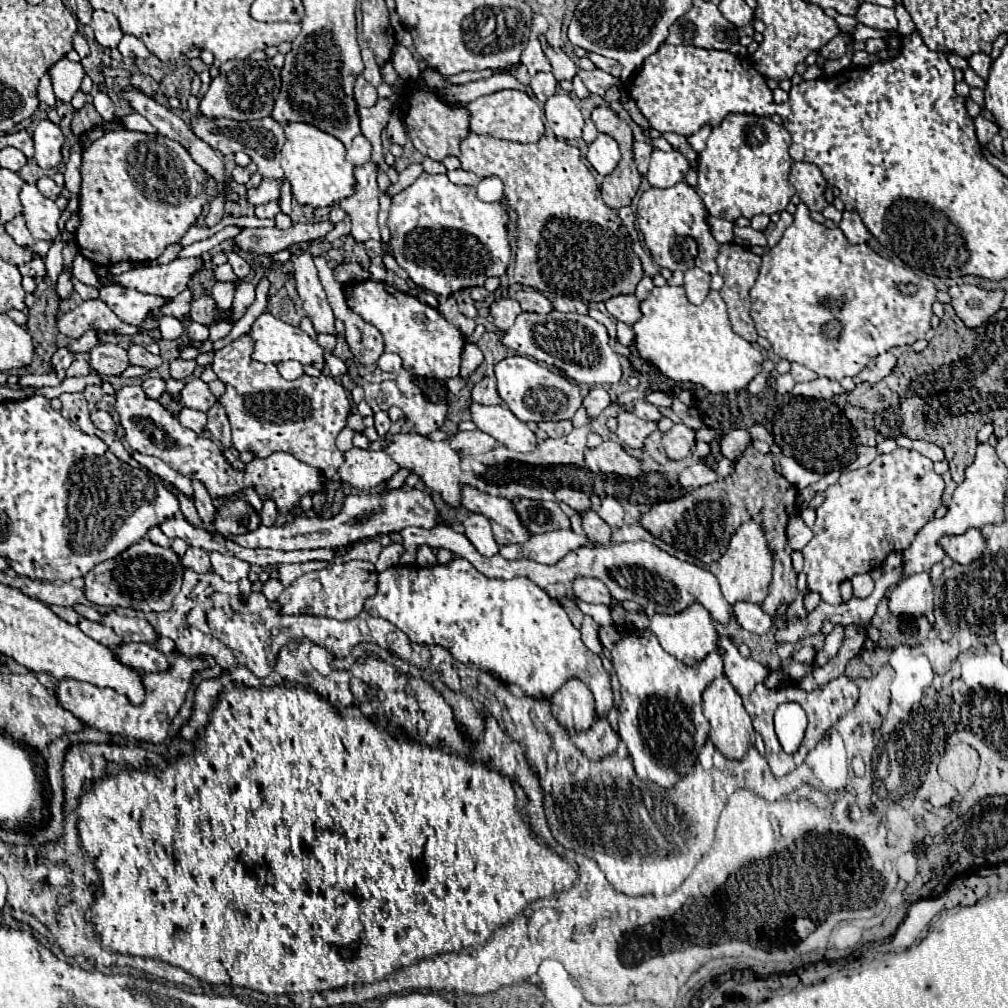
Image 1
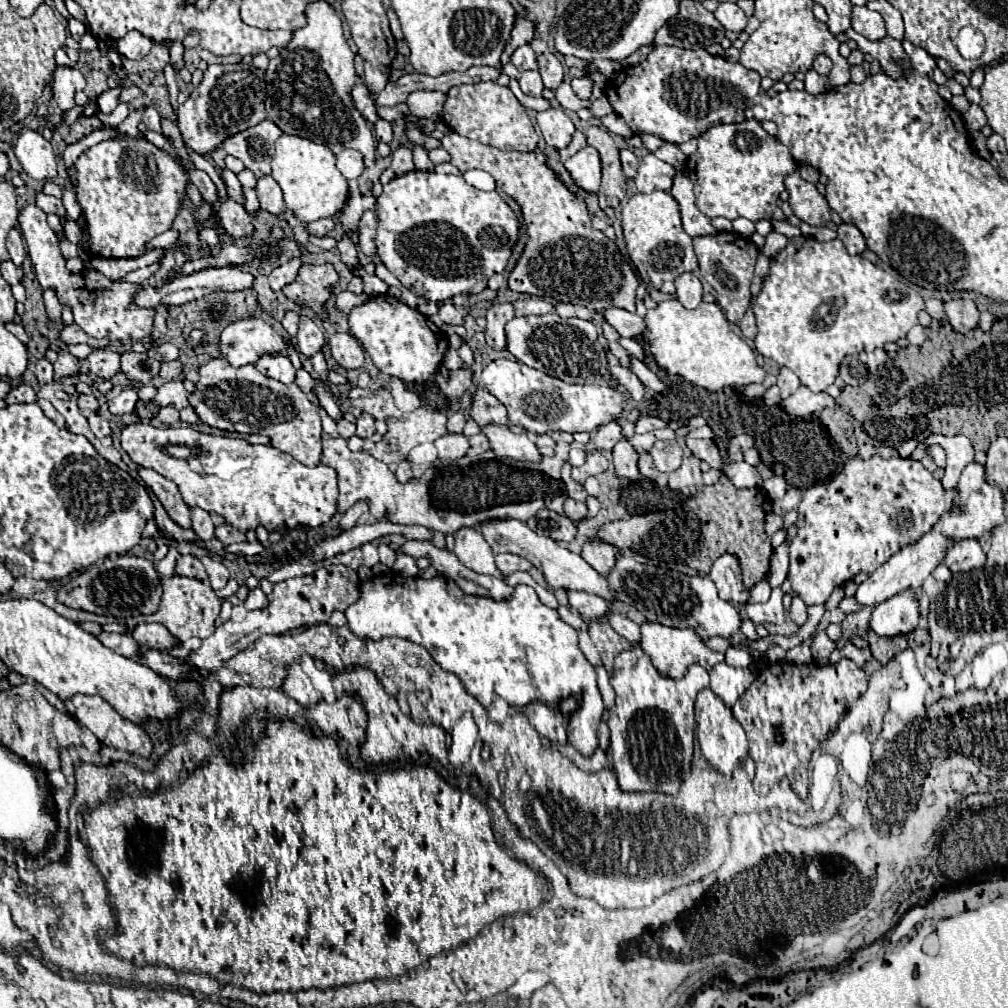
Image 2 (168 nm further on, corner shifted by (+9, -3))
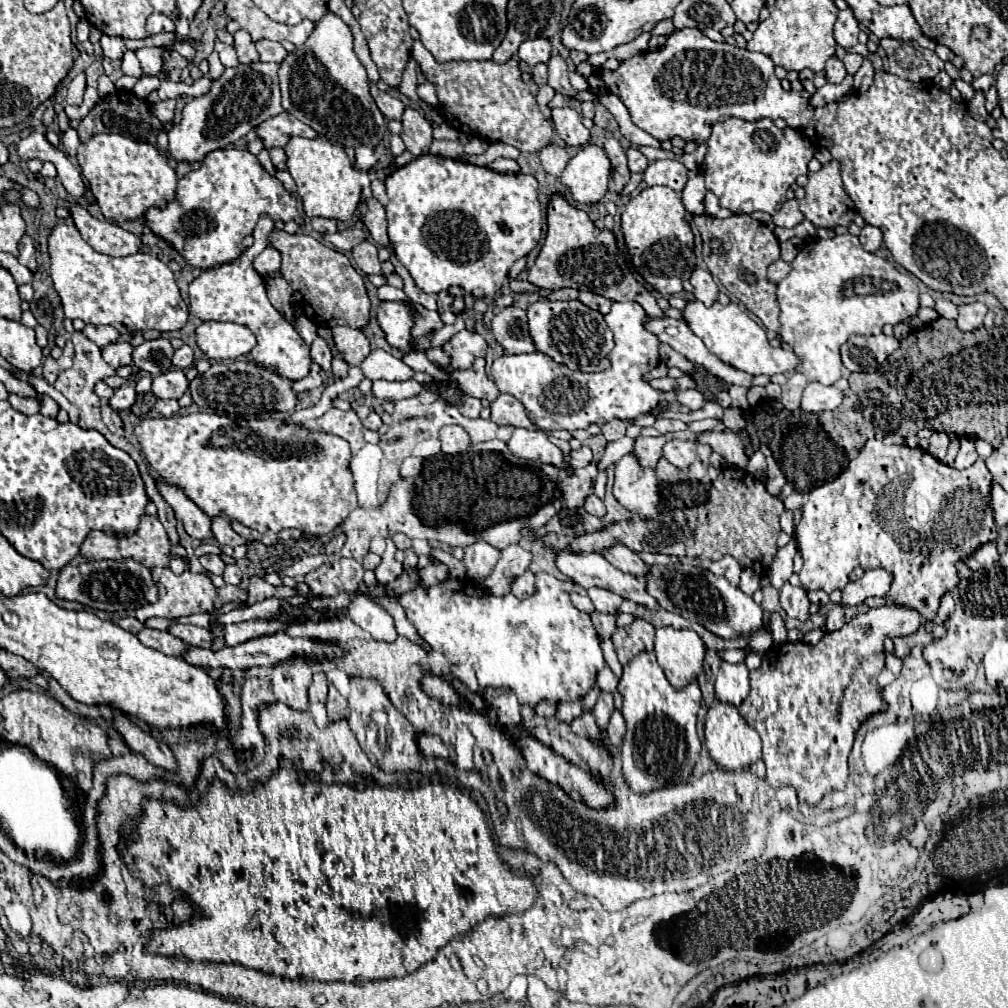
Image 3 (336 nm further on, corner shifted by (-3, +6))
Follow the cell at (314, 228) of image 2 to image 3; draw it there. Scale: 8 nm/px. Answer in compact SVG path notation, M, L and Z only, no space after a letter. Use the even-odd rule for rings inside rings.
M314 217L310 221L312 229L318 233L336 233L336 221L334 219L322 219L322 217Z

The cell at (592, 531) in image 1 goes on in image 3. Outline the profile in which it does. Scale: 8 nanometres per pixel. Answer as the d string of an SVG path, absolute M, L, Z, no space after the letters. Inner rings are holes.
M614 545L604 551L606 561L610 561L616 569L634 575L634 577L644 577L648 573L648 565L638 557L638 553L630 551L624 545Z

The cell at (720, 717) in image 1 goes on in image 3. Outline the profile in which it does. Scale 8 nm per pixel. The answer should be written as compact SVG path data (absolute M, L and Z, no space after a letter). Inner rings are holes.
M716 701L708 713L706 713L706 749L710 757L726 771L740 771L744 767L750 767L754 761L762 757L762 743L758 733L742 719L738 709L730 703Z

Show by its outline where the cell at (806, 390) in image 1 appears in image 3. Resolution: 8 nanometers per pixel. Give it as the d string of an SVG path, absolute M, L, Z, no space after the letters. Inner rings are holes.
M808 383L802 395L802 409L808 413L822 413L828 409L836 409L844 399L844 393L830 385L820 385L820 383Z

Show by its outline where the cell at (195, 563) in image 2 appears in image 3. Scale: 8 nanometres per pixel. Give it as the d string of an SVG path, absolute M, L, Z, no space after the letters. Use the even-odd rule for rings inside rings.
M202 555L200 557L200 563L202 563L202 567L206 569L206 571L210 571L210 573L214 573L214 575L222 575L224 573L224 561L220 559L220 555Z

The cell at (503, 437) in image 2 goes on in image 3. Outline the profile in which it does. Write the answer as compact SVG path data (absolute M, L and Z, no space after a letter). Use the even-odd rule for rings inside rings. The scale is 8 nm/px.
M514 429L508 449L512 455L524 459L524 461L538 461L538 463L548 463L558 469L566 469L568 463L564 461L564 453L548 441L546 433L542 431L528 431L528 429Z

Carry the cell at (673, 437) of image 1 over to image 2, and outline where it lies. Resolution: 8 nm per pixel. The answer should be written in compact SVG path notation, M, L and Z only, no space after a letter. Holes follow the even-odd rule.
M658 440L652 448L650 448L650 454L654 458L654 464L660 472L672 472L680 466L682 462L682 448L676 440Z

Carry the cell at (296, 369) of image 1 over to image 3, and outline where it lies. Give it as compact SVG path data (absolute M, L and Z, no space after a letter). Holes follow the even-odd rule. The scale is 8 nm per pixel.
M262 217L254 229L254 243L238 259L228 265L212 267L202 271L188 289L190 295L190 313L202 321L230 321L248 327L256 335L256 347L250 351L250 359L262 367L276 371L278 375L298 381L310 371L310 347L302 341L296 329L274 309L266 295L264 279L252 267L252 261L266 249L268 235L274 229L270 217Z

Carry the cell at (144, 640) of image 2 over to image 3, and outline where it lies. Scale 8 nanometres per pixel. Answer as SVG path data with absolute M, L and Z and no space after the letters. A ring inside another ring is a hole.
M172 625L168 631L176 637L180 637L184 643L194 645L194 647L204 647L204 649L210 649L216 639L210 629L196 627L196 625Z

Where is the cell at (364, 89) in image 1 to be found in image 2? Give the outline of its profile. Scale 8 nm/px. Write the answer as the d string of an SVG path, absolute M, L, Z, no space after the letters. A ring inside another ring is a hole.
M356 84L356 86L352 88L352 98L354 98L354 104L356 104L358 112L360 112L368 122L376 124L378 112L376 112L376 108L374 108L374 102L372 102L372 96L370 96L368 88L366 88L364 84Z

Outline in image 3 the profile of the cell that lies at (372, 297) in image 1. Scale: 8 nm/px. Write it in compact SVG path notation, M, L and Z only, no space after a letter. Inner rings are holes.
M382 301L378 307L378 323L392 347L398 347L404 353L412 351L412 343L410 343L412 309L408 305Z

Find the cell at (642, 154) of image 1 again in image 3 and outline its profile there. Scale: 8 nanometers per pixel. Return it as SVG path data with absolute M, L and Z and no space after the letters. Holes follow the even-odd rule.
M630 147L626 151L626 157L628 157L628 167L632 173L642 173L648 167L648 159L636 147Z

